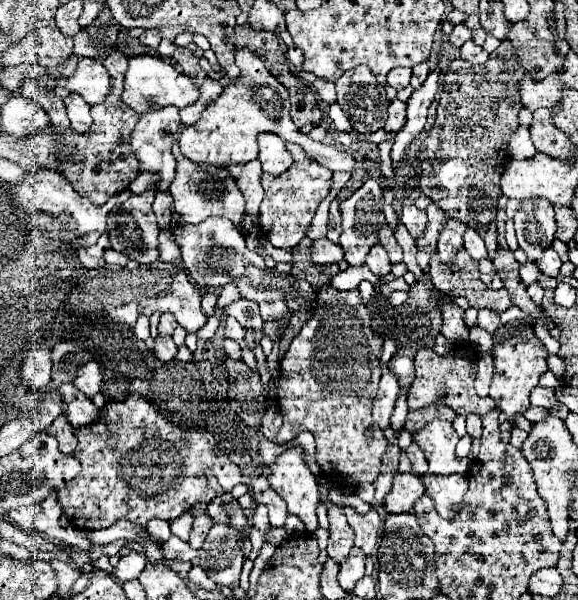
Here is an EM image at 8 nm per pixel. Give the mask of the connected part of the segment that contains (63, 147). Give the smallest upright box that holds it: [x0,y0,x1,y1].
[18,50,138,206]

